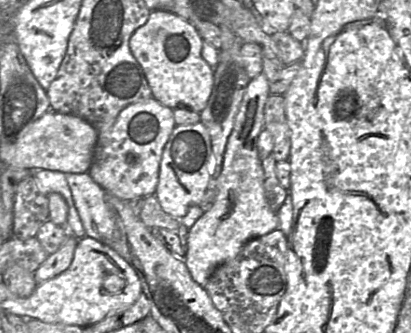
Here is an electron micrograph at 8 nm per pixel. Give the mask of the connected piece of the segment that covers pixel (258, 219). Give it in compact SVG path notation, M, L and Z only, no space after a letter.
M263 73L248 83L227 141L221 171L212 180L212 186L216 190L213 206L188 229L186 253L183 259L193 280L201 286L205 286L219 266L233 259L246 242L278 229L277 213L271 209L265 197L263 171L257 153L257 138L264 129L264 107L270 95L270 82Z

